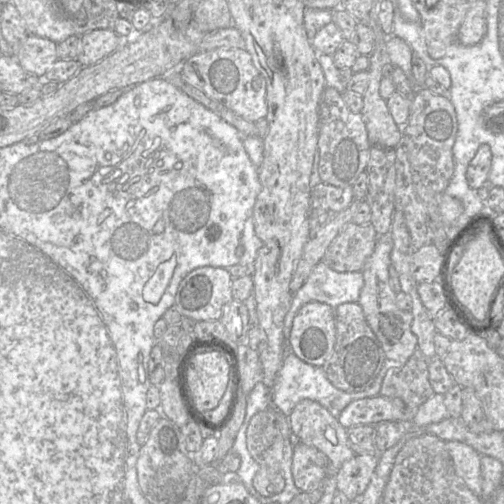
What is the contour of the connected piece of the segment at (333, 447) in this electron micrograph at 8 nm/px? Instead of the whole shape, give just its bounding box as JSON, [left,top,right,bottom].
[289,400,356,468]

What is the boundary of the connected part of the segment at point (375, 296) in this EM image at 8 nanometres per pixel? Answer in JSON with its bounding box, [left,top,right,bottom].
[358,233,418,363]

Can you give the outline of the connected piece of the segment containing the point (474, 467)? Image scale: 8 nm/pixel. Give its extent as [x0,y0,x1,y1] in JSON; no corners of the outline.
[445,441,482,496]

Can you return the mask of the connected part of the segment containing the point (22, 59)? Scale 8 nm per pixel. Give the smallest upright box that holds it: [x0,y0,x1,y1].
[12,34,59,79]

